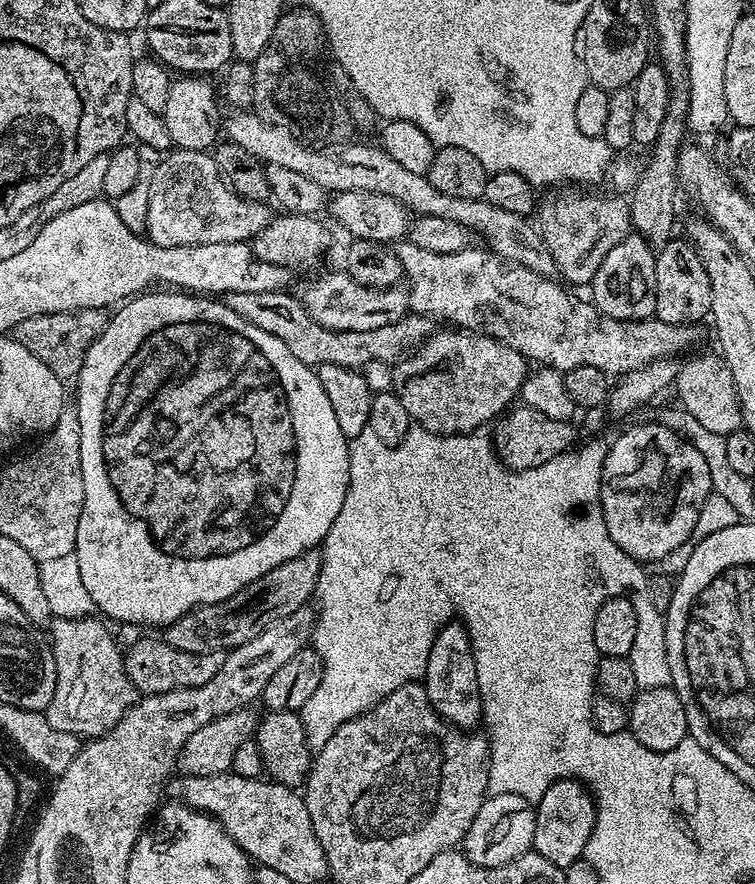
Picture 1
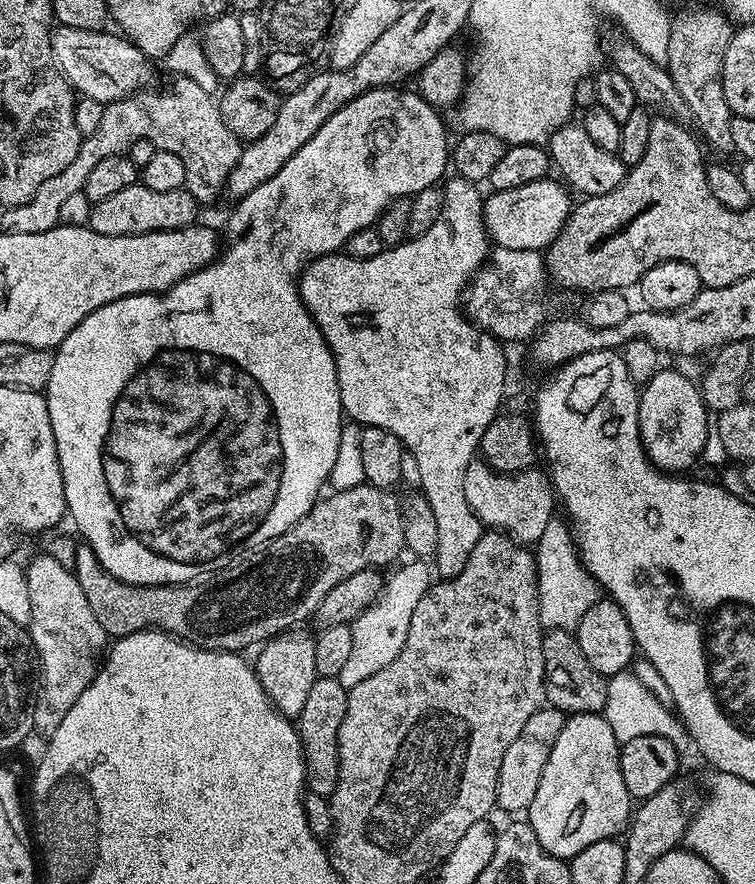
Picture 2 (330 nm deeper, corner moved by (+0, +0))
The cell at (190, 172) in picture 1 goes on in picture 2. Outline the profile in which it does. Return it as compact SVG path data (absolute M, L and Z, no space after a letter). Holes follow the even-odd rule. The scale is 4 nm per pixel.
M134 183L126 190L118 190L111 198L92 205L87 227L107 236L137 236L147 232L165 232L186 228L197 223L198 201L184 188L178 190L150 190L150 186Z

